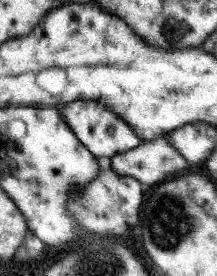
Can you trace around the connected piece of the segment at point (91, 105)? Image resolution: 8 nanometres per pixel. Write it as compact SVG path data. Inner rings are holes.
M94 99L68 102L59 107L59 113L77 140L99 160L106 161L114 154L125 152L142 143L137 134L121 117L117 116L117 113L108 111L104 105Z

